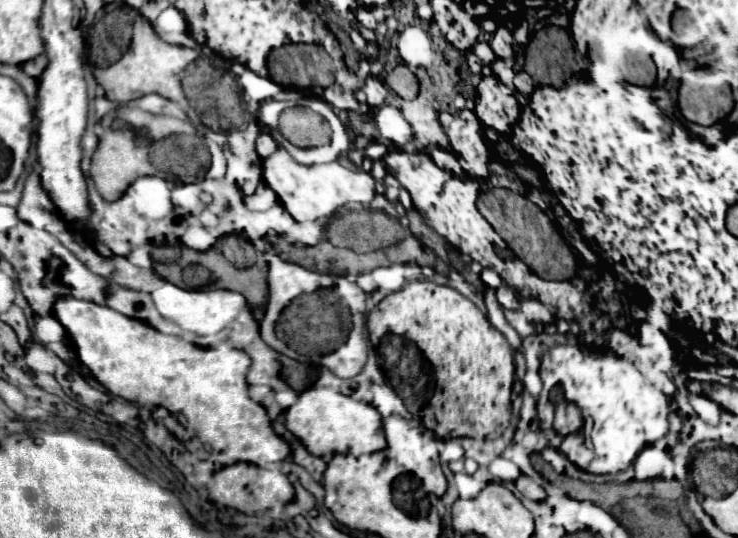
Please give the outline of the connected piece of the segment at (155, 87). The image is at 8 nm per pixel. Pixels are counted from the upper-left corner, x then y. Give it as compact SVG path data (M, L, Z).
M135 14L133 40L131 40L131 46L125 52L125 56L119 62L111 64L109 68L95 68L93 74L95 74L97 82L103 86L105 96L113 102L125 104L125 102L137 100L145 94L161 94L173 102L183 102L183 106L189 108L187 98L181 88L181 72L185 70L185 64L189 64L195 58L197 58L195 50L187 52L187 48L183 48L183 46L167 44L153 32L153 26L143 16Z

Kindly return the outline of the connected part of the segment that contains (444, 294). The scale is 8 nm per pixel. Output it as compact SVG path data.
M421 280L409 282L395 292L395 334L413 340L435 370L439 400L433 404L433 412L427 418L421 418L429 430L433 430L443 440L459 436L469 436L475 440L495 440L505 432L511 420L515 350L507 344L507 338L503 338L503 334L487 322L485 314L481 314L481 310L469 298L449 286Z

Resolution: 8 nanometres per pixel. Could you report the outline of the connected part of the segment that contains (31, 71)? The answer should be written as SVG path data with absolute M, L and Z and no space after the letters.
M39 54L37 58L33 58L33 60L25 62L25 64L23 64L23 70L25 70L29 76L39 78L39 76L41 76L41 72L45 70L45 64L47 64L47 62L49 62L49 60L45 60L45 54Z

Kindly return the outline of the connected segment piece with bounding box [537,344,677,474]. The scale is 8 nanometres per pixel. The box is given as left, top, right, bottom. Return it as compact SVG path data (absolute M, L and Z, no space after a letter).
M555 346L551 350L545 352L543 360L541 360L541 368L539 368L541 380L543 380L543 390L539 394L537 400L537 416L541 422L541 406L549 400L549 392L553 386L559 386L565 394L565 398L573 404L577 404L583 412L583 416L591 416L595 426L593 426L593 448L591 448L591 460L587 464L587 472L593 474L617 474L621 470L627 470L631 466L631 462L635 460L635 456L639 454L641 448L657 442L659 438L663 438L669 430L669 405L671 399L675 396L677 388L674 380L666 373L655 370L653 360L645 360L645 374L641 374L641 370L633 363L629 363L623 356L609 351L601 356L595 356L593 353L583 352L579 346Z

